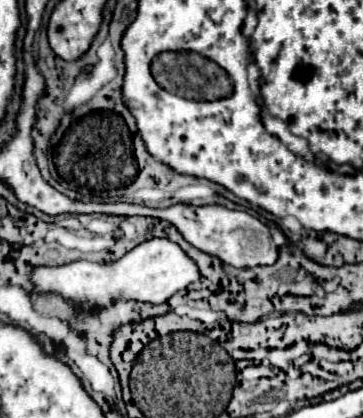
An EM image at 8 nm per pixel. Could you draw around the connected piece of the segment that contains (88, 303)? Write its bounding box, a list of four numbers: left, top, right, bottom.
[31,239,199,315]

